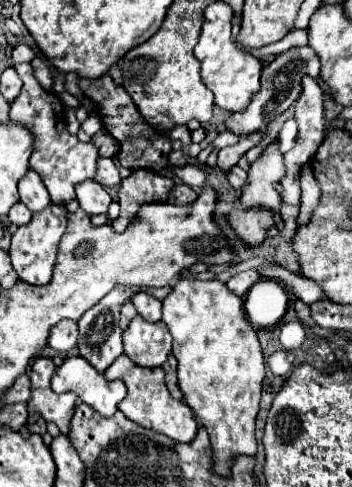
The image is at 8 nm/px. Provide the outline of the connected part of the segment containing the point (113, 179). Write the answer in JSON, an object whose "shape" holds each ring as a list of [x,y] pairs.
{"shape":[[[100,158],[96,182],[100,182],[102,186],[118,186],[120,180],[122,180],[122,176],[120,176],[116,162],[112,158]]]}

